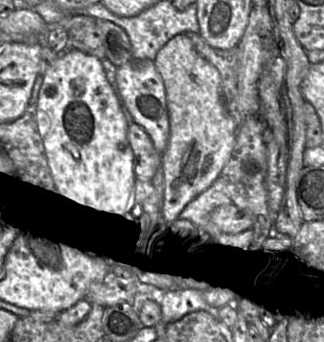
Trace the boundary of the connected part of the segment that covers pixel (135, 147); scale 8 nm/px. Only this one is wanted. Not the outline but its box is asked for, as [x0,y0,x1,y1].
[128,122,162,181]

